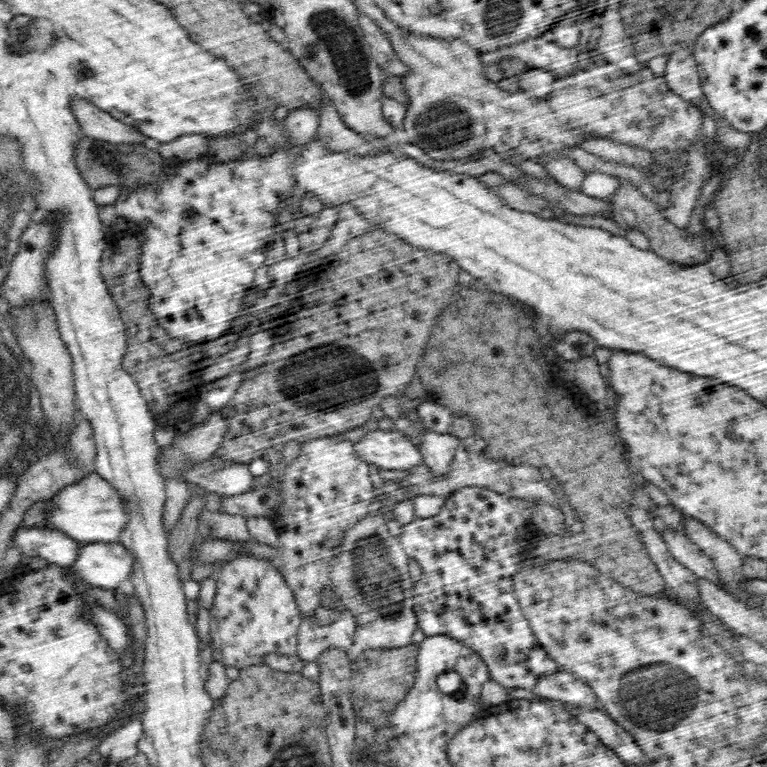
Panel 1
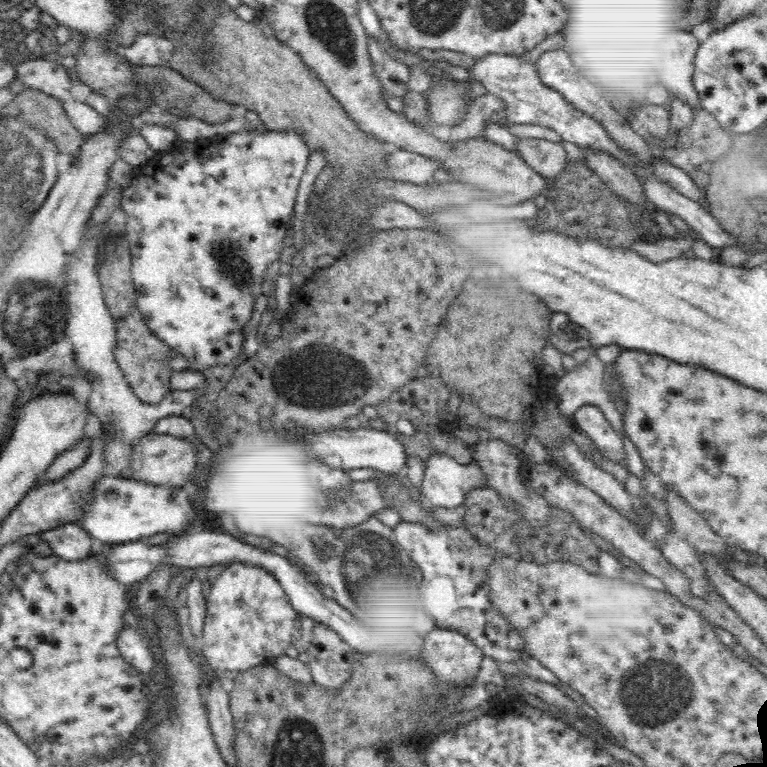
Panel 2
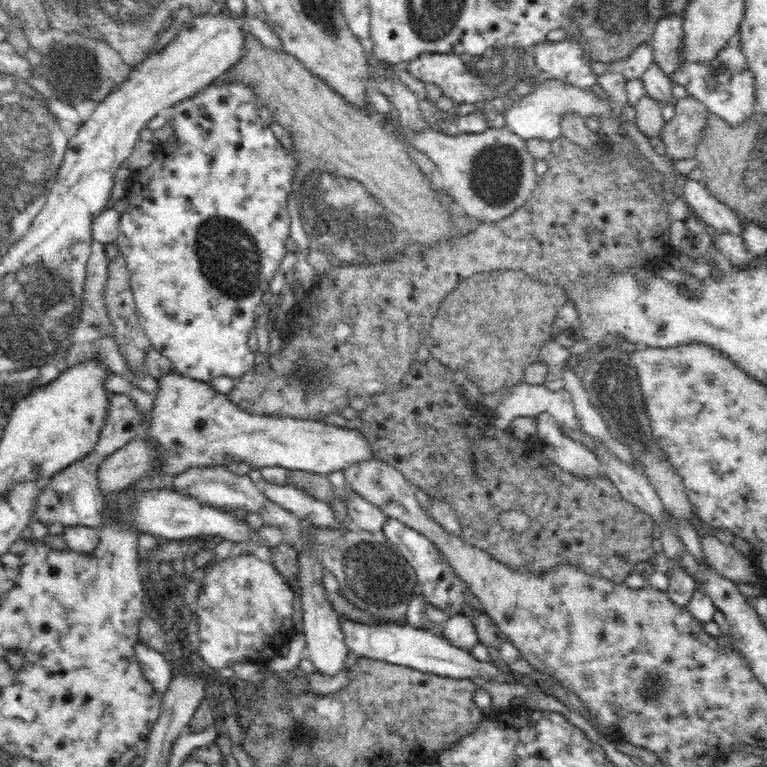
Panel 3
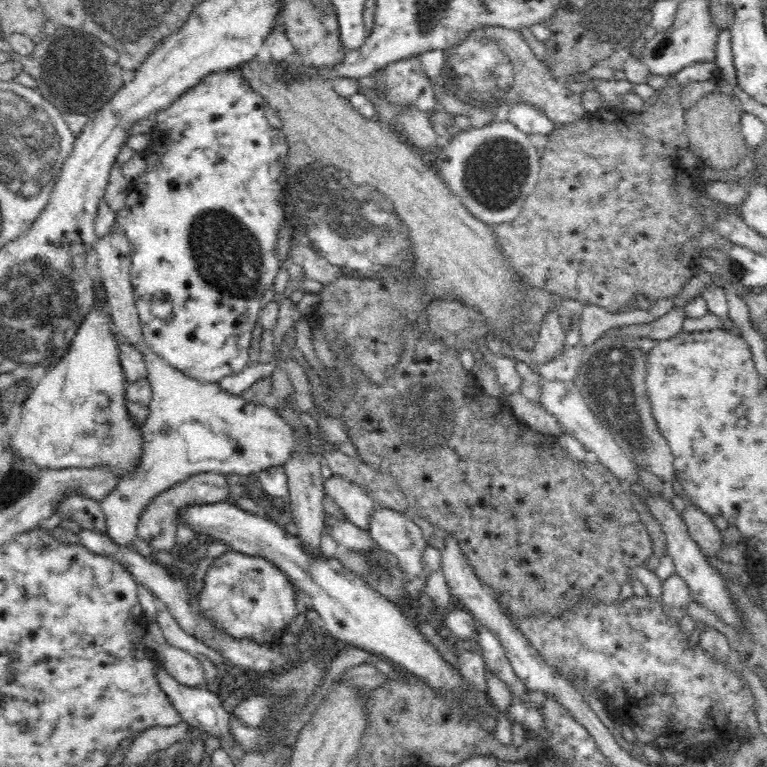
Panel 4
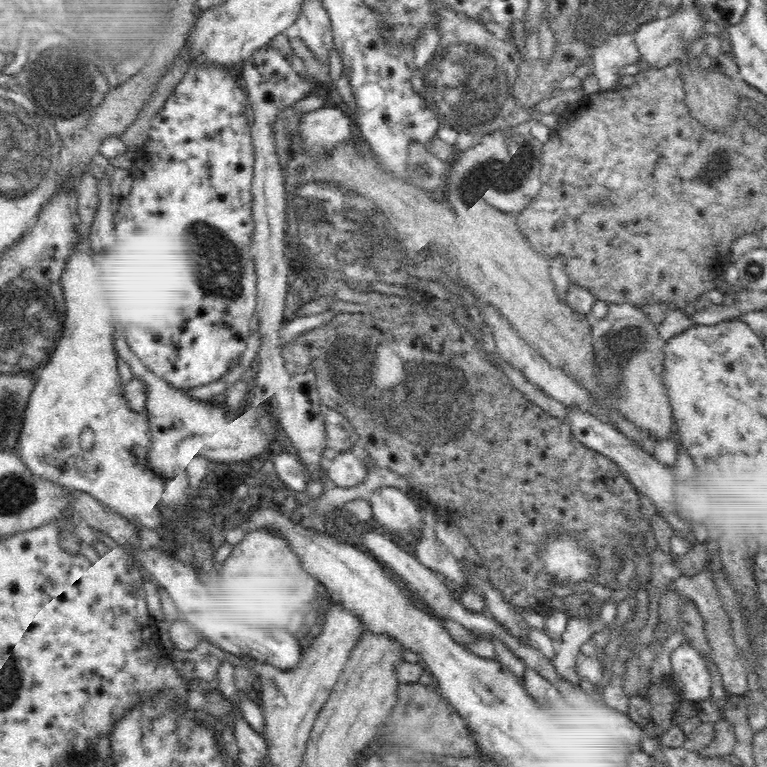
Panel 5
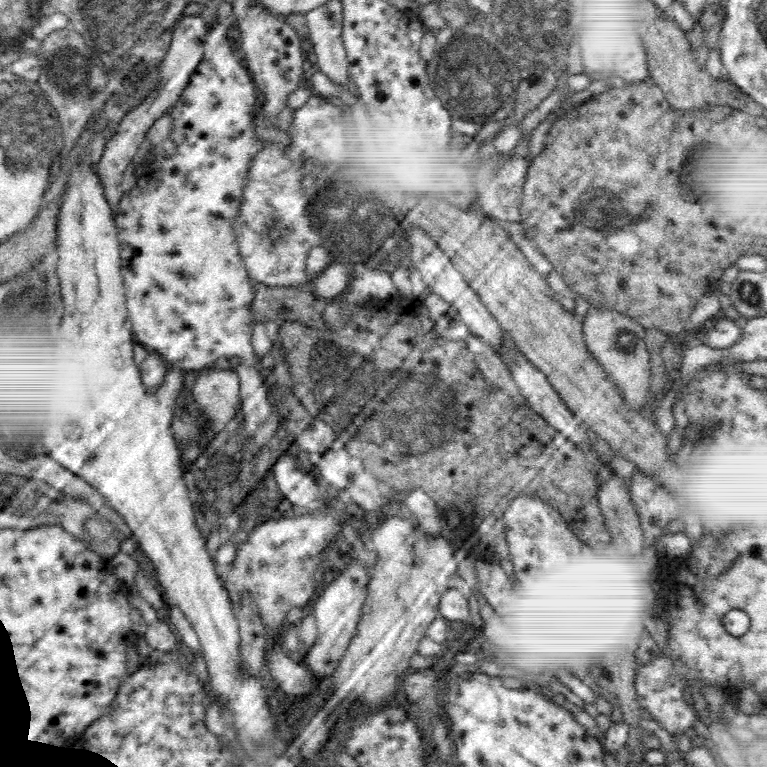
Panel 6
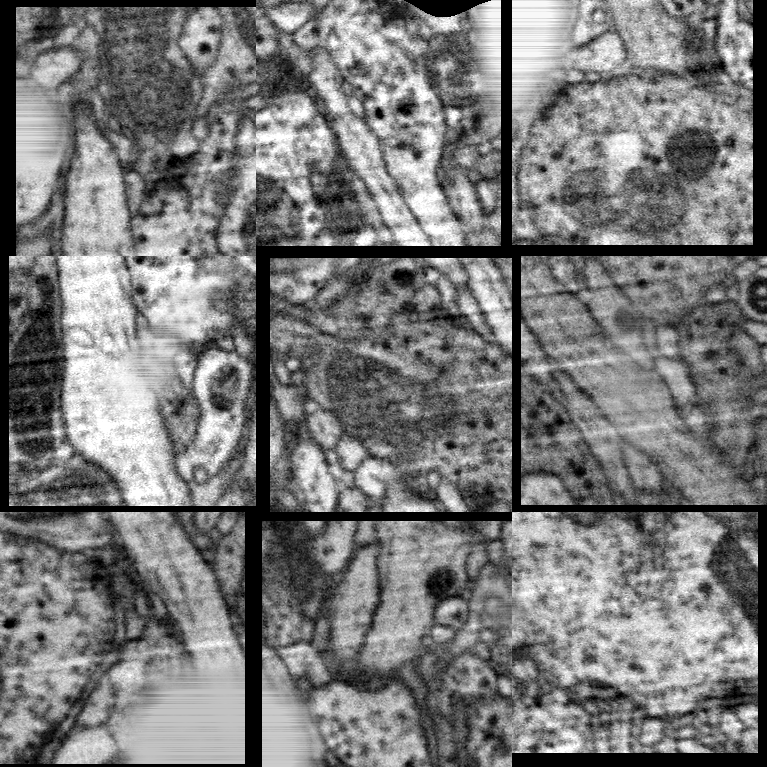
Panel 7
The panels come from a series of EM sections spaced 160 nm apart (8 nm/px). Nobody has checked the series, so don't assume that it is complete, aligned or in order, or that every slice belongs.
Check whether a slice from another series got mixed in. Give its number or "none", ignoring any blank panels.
none

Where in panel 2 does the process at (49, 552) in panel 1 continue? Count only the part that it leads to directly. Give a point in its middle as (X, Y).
(71, 542)

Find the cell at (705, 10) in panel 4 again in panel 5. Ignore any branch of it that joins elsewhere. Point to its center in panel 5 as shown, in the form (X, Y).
(660, 42)

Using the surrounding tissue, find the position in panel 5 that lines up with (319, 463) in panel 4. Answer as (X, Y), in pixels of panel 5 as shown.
(329, 452)

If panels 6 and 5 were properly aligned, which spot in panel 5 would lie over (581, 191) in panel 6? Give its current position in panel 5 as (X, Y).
(591, 180)

